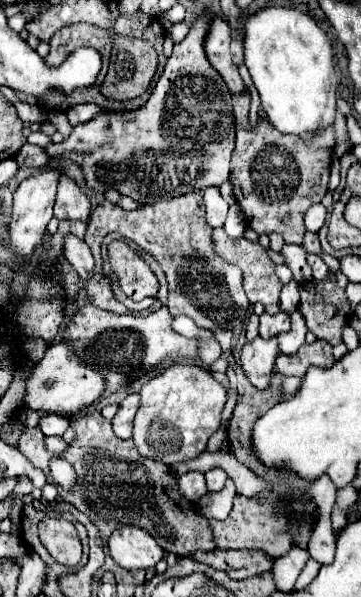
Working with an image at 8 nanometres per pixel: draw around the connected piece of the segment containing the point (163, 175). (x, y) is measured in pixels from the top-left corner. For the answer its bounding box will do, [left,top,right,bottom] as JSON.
[44,16,234,206]

